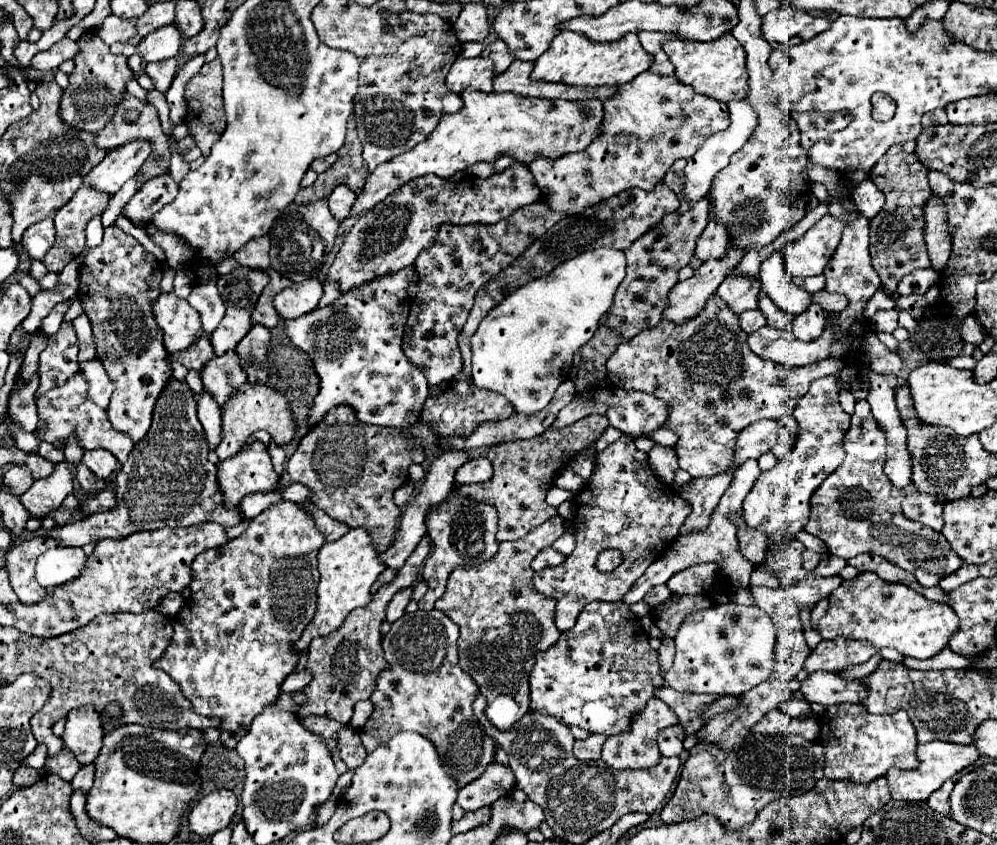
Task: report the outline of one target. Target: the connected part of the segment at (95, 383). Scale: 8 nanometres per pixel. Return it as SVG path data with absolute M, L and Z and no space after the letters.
M97 359L85 361L81 365L81 371L85 373L85 377L89 381L89 399L93 403L97 403L99 407L107 407L109 397L113 393L113 381L109 381L109 375L105 375L101 361L97 361Z

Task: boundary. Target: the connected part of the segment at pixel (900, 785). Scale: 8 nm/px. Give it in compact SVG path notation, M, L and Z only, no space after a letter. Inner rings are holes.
M933 741L919 745L917 749L919 755L919 769L915 771L899 771L891 769L887 773L887 781L891 787L891 797L899 801L927 801L929 795L939 789L947 779L951 779L955 773L963 771L965 767L973 765L981 755L975 745L955 745L955 743L943 743L943 741Z

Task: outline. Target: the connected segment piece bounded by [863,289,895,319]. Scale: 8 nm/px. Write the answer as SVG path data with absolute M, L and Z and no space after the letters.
M879 289L877 293L875 293L875 297L867 303L867 307L865 307L865 317L867 319L871 319L877 311L881 311L881 309L893 309L895 307L895 301L891 299L891 297L887 297L885 293L883 293L883 289Z

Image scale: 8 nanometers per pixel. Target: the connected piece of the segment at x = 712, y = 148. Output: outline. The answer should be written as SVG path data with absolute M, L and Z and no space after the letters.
M731 101L729 103L729 113L731 113L731 125L725 131L715 133L713 137L709 137L703 143L703 147L687 161L685 183L683 183L683 201L687 201L687 203L697 203L703 197L707 197L707 191L709 191L717 171L721 171L725 165L729 165L729 157L745 145L745 141L751 137L753 129L757 127L757 115L753 113L753 109L747 101Z

